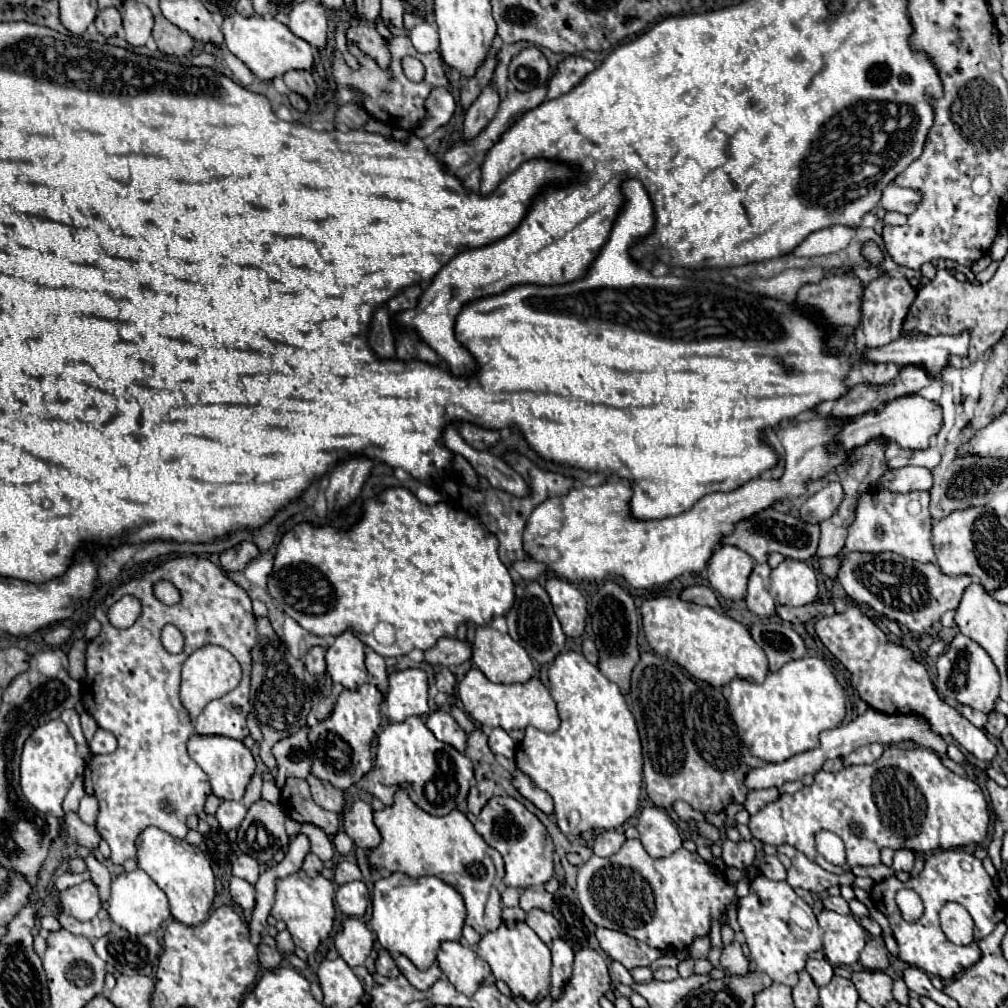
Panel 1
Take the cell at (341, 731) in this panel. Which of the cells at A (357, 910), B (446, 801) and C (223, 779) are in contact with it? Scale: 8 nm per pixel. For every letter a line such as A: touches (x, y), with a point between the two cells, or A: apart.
A: apart
B: touches (364, 774)
C: apart

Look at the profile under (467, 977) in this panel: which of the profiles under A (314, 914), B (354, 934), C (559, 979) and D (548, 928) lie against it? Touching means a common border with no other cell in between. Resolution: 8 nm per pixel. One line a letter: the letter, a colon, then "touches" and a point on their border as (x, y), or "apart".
A: apart
B: apart
C: apart
D: apart

